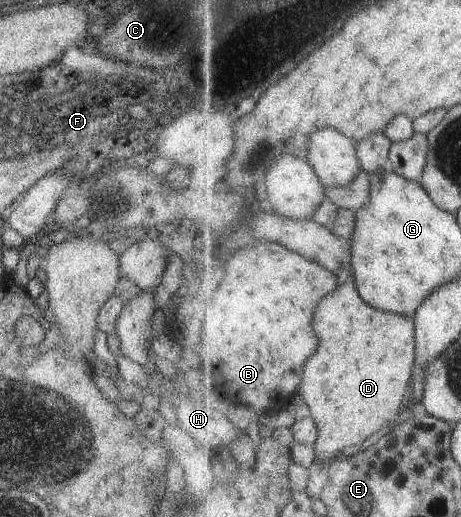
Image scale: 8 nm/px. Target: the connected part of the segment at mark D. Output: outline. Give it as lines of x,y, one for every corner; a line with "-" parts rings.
350,279
343,285
338,285
336,290
333,290
329,295
326,295
318,305
318,312
314,314
314,324
316,324
316,332
322,340
320,350
306,362
306,374
301,384
299,392
310,405
311,416
317,422
319,428
319,437
315,445
315,462
330,463
336,460
338,453
342,452
346,447
362,444
366,438
370,438
374,432
378,432
380,428
390,425
399,415
403,408
404,398
406,398
406,391
413,379
413,366
417,358
417,340
415,333
415,322
412,317
405,317
388,311
381,311
380,309
370,306
362,297
358,290
357,284

